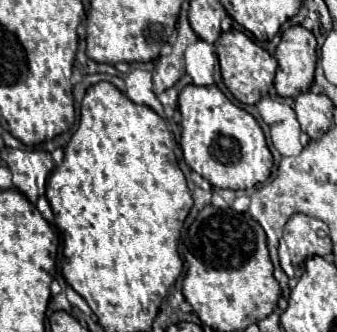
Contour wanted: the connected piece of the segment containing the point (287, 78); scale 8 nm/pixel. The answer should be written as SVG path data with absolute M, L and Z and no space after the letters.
M301 25L289 27L281 35L281 43L275 49L277 75L275 89L277 95L295 99L307 93L313 83L315 63L317 63L317 43L311 31Z

